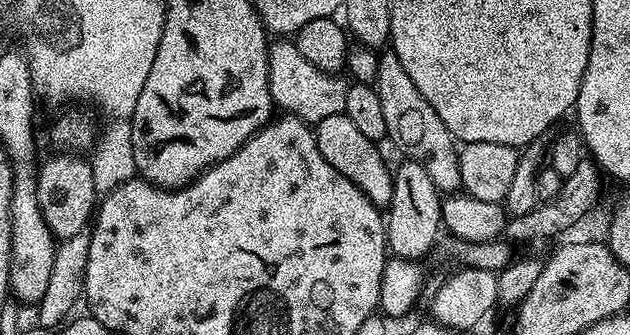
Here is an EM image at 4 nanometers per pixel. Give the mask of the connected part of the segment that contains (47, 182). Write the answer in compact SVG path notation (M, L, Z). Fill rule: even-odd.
M58 151L46 162L38 165L36 195L44 223L54 232L55 238L71 237L83 232L91 224L99 204L100 195L96 191L96 182L92 179L94 166L85 156L70 151Z

